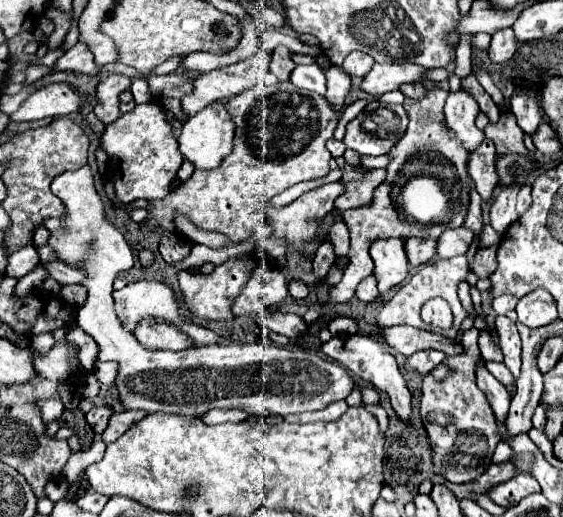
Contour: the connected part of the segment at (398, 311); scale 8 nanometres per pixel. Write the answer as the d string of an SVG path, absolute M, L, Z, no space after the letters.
M465 257L435 259L435 261L431 261L429 265L421 267L421 269L407 281L407 285L401 287L401 289L397 291L397 295L395 295L389 303L385 303L385 305L381 307L377 321L379 321L379 325L413 325L413 327L419 327L419 329L429 329L429 327L423 323L421 315L419 315L421 305L423 305L427 299L441 297L441 299L445 299L445 301L449 303L449 307L451 307L451 311L453 311L453 327L451 327L451 329L439 329L439 333L443 333L443 335L447 335L447 337L455 337L457 331L459 331L459 327L461 327L461 321L463 321L465 315L467 315L467 311L463 309L463 305L461 305L461 301L459 301L459 297L457 297L457 285L459 285L461 281L467 281L467 279L469 279L469 271L467 271L467 261L465 261Z

